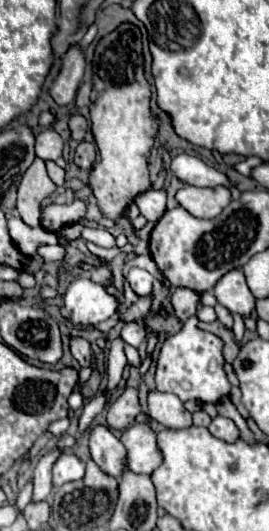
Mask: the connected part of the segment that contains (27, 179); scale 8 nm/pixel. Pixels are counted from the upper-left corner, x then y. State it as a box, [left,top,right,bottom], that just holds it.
[16,158,56,228]

